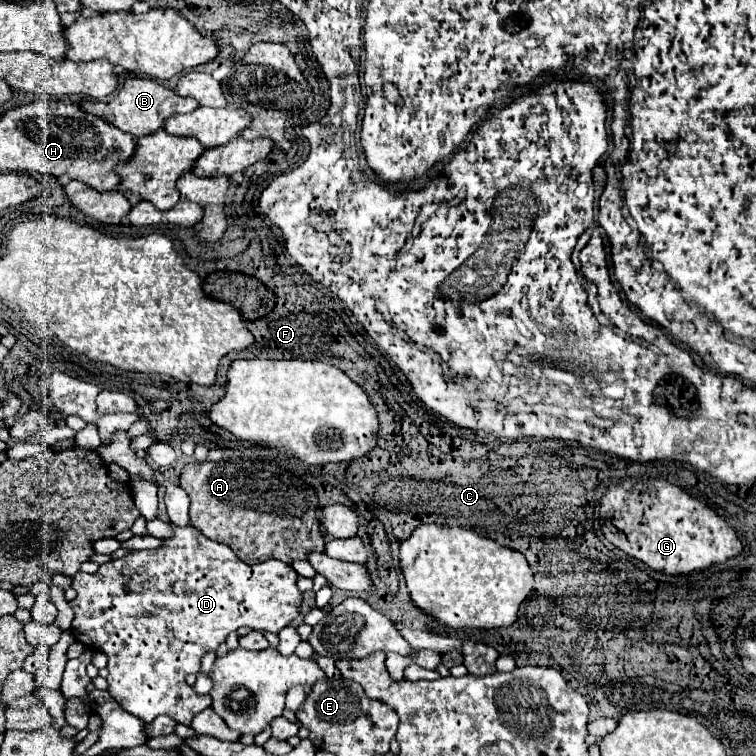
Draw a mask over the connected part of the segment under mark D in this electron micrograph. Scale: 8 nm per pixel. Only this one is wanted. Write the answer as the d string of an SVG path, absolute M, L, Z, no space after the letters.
M174 526L174 536L168 538L168 540L164 540L164 546L162 546L162 548L158 548L158 550L136 550L136 552L128 554L126 558L110 560L108 564L102 564L96 574L78 574L78 576L72 578L72 588L78 592L78 596L76 596L76 600L70 602L70 606L72 606L74 614L76 614L70 632L72 632L74 638L76 638L80 644L84 644L86 648L100 650L100 652L104 652L104 654L108 656L108 670L110 670L110 676L106 678L108 684L110 684L108 692L110 692L112 698L118 700L118 704L120 704L126 712L142 718L146 724L150 724L156 716L166 714L166 716L170 716L174 722L190 726L190 724L192 724L192 718L194 718L198 712L202 712L204 708L212 706L212 704L210 704L210 696L202 696L202 694L198 694L192 686L186 686L186 676L198 672L198 670L200 670L200 660L202 660L202 656L204 656L208 650L218 650L218 646L220 646L222 642L226 642L226 636L228 636L230 632L238 630L240 626L250 626L252 630L258 630L258 632L274 632L274 634L278 634L284 626L288 626L288 624L298 616L298 606L300 606L300 602L302 602L302 592L300 592L298 586L296 586L296 578L298 578L298 576L296 576L294 568L288 566L288 564L282 564L282 562L278 562L278 560L266 560L266 562L248 566L248 564L244 564L242 560L238 560L238 556L236 556L226 544L220 544L220 542L214 542L214 540L206 538L202 532L198 532L198 530L192 528L192 526L184 526L184 528Z

